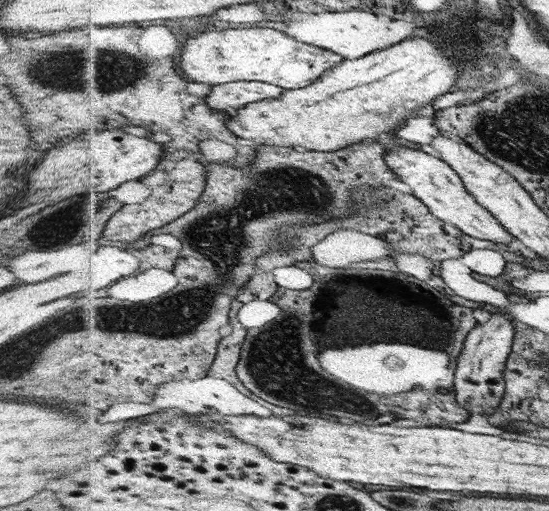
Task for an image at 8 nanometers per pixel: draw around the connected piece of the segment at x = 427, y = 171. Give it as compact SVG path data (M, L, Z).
M397 145L394 150L386 150L385 159L388 161L389 167L396 173L396 178L408 184L414 193L413 196L424 202L424 205L430 208L430 212L436 218L454 224L456 228L460 228L468 236L474 236L480 240L490 240L503 247L514 241L514 236L504 229L497 222L496 217L492 213L488 213L474 196L467 192L458 173L442 159L426 154L422 150L402 145Z

